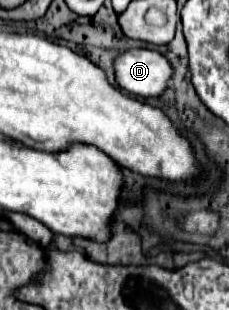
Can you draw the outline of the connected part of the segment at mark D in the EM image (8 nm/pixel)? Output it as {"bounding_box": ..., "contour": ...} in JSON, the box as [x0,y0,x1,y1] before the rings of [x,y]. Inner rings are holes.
{"bounding_box":[114,49,172,97],"contour":[[[128,49],[114,57],[116,83],[132,95],[158,97],[172,77],[172,67],[164,55],[150,49]]]}

